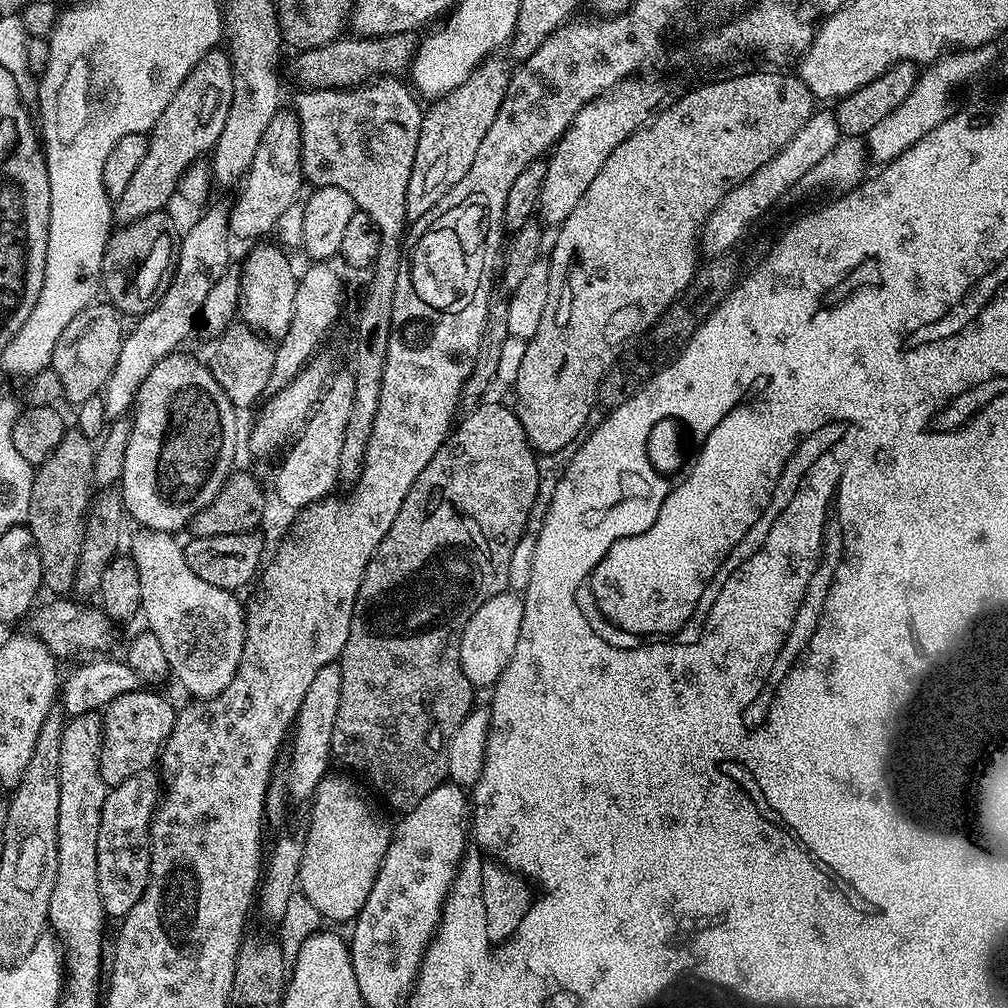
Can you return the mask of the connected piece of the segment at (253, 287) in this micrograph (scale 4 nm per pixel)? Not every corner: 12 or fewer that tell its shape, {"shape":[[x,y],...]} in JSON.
{"shape":[[276,244],[240,272],[239,319],[272,342],[294,314],[298,279]]}

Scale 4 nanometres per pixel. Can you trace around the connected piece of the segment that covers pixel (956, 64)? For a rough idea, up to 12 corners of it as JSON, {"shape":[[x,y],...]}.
{"shape":[[952,50],[917,75],[898,110],[868,132],[871,163],[906,154],[954,111],[952,91],[998,60]]}

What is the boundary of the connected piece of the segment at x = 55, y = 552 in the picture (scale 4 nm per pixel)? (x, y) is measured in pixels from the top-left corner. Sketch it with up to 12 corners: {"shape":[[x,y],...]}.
{"shape":[[65,431],[32,477],[43,587],[73,591],[97,445]]}

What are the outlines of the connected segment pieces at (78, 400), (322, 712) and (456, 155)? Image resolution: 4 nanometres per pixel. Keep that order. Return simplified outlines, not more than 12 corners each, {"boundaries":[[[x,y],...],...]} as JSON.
{"boundaries":[[[111,303],[76,314],[50,366],[64,400],[103,393],[124,345]],[[340,665],[322,666],[296,715],[293,801],[311,801],[334,760]],[[489,58],[423,113],[409,221],[474,166],[508,90]]]}

